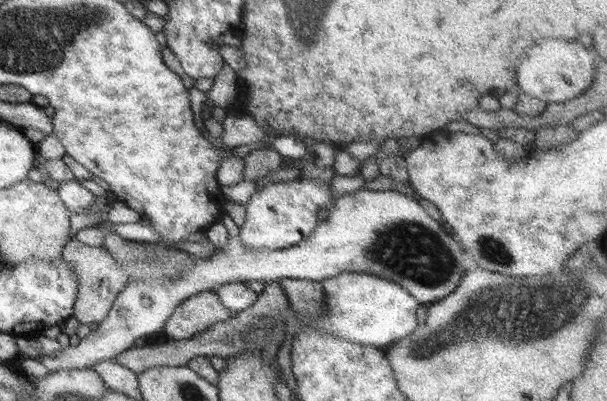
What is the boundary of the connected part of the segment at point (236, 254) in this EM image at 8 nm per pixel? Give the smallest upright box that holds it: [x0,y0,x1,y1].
[38,189,466,373]

